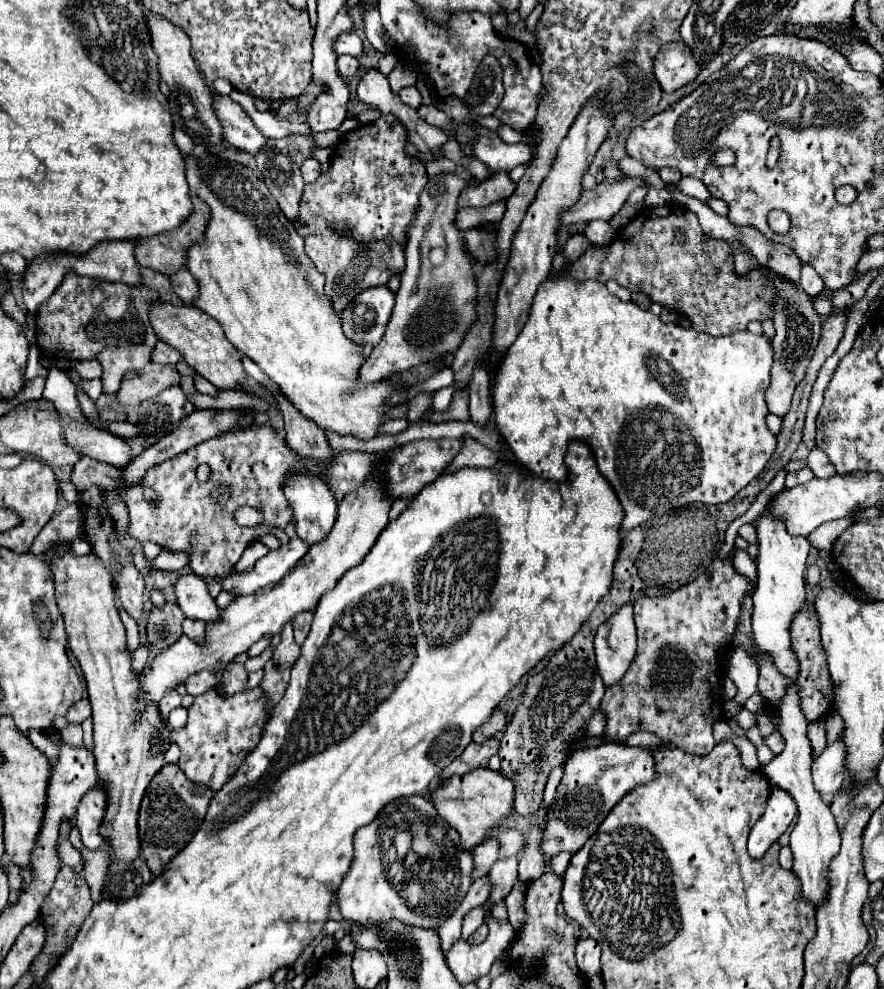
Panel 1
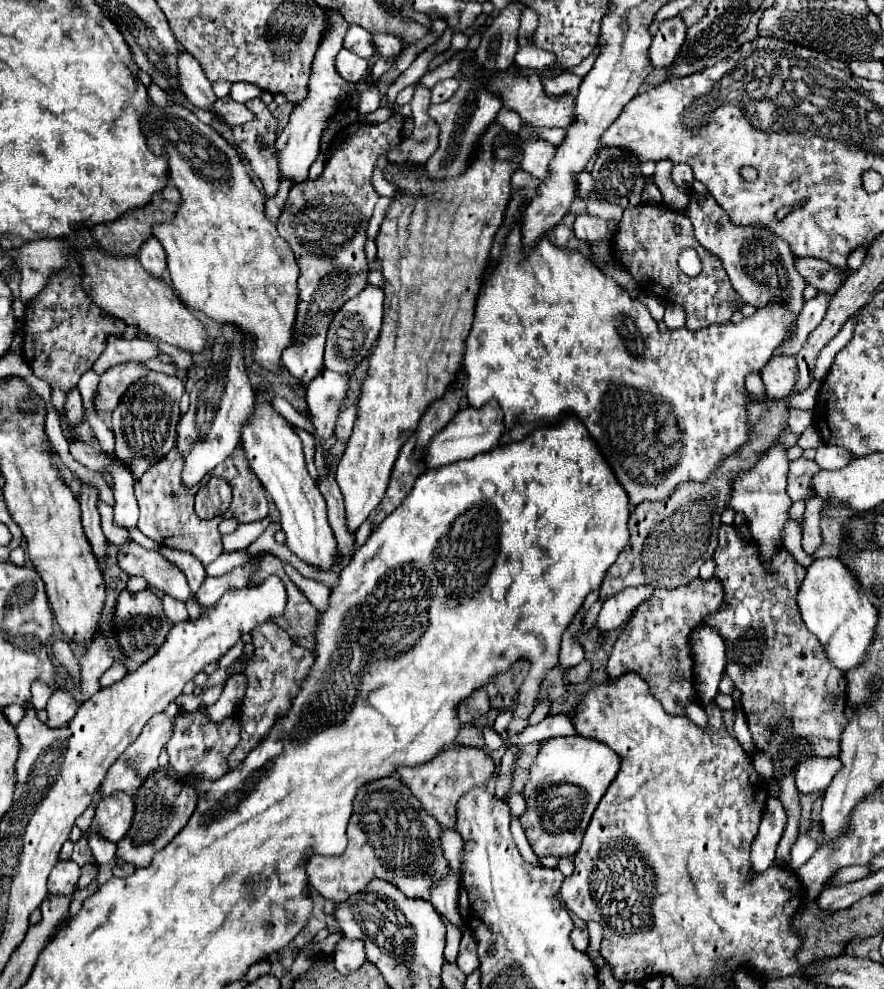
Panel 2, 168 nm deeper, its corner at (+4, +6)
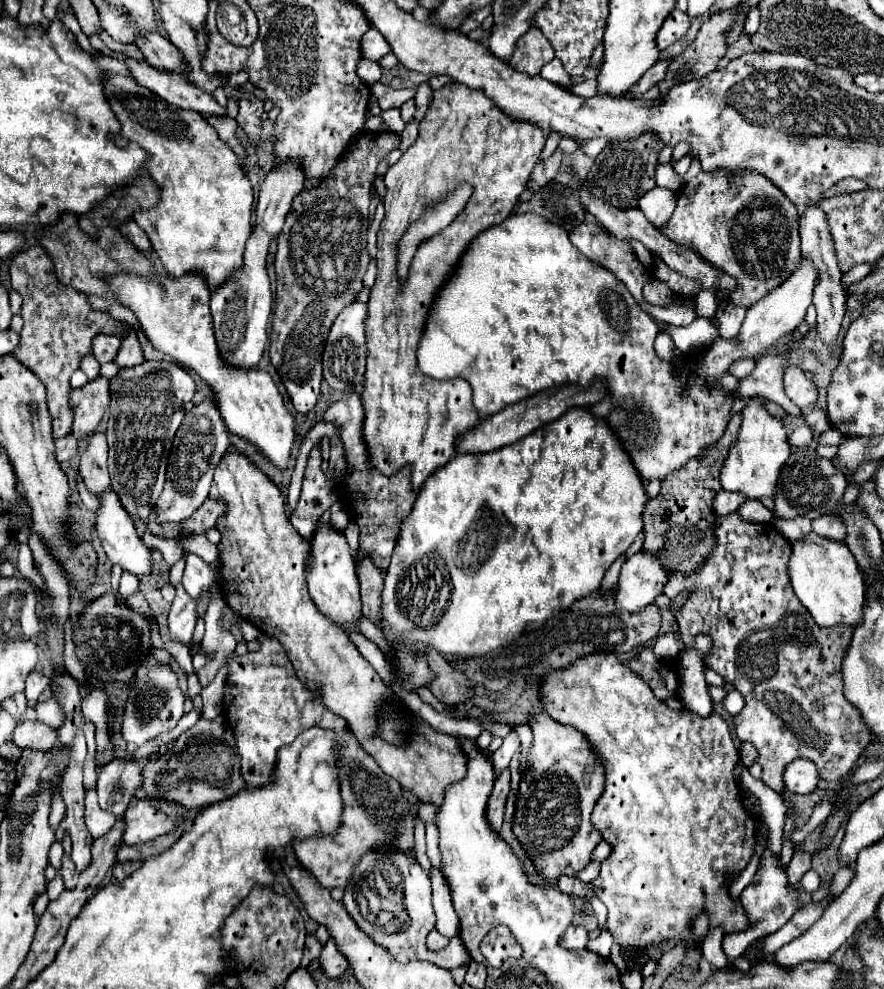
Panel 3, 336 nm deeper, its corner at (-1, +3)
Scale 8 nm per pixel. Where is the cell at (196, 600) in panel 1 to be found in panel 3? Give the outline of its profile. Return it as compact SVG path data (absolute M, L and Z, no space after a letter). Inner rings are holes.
M109 489L107 493L101 495L101 511L99 511L95 523L97 523L97 535L101 539L101 545L103 545L107 557L109 557L109 561L113 565L119 565L123 571L133 573L137 579L149 577L153 573L153 557L151 557L151 551L139 539L139 535L137 535L137 531L133 527L133 521L129 517L129 513L121 507L115 491Z

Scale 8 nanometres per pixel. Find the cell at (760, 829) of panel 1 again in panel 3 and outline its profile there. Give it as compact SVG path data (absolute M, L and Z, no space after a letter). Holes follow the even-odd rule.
M765 843L765 851L759 859L759 867L757 867L753 881L743 889L739 899L741 899L747 915L751 917L751 921L755 921L755 927L751 925L751 929L747 929L743 933L731 933L731 935L723 937L723 951L727 955L727 969L731 969L731 971L735 969L735 965L733 965L735 959L741 957L751 947L753 941L775 933L791 919L791 915L795 915L799 911L799 891L789 889L789 881L787 881L781 857L769 849L769 843Z

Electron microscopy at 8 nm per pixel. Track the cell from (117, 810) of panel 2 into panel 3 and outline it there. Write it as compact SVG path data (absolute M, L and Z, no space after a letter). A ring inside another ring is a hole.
M131 801L123 813L125 829L123 843L125 845L141 845L147 843L167 831L173 829L173 821L167 819L161 811L157 811L149 801Z

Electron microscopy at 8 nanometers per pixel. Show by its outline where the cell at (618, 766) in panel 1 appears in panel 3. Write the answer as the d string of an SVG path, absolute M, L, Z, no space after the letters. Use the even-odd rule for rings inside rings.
M547 713L535 715L531 727L535 741L529 753L529 769L519 785L513 833L537 871L547 881L557 881L559 875L575 875L585 869L591 851L601 841L595 829L591 829L589 817L603 795L605 771L601 757L577 729L557 723Z

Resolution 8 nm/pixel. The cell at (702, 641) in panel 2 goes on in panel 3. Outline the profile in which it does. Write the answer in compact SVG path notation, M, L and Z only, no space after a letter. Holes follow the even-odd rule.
M697 635L693 645L687 645L677 655L679 665L679 699L685 709L707 717L713 713L713 701L707 691L709 683L705 679L707 655L713 651L713 639L709 635Z

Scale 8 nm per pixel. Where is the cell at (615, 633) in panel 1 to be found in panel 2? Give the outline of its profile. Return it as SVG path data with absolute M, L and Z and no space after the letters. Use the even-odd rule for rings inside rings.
M636 586L636 588L620 590L618 594L610 596L604 602L600 616L598 616L598 626L606 632L618 628L636 610L636 606L642 604L652 594L654 594L654 588L650 588L650 586Z

